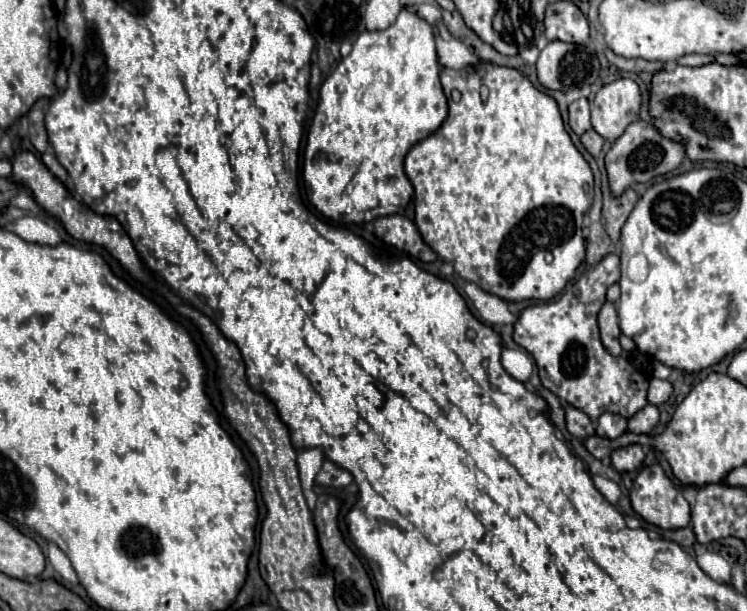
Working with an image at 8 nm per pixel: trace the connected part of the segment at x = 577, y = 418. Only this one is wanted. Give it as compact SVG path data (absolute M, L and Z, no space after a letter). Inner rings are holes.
M565 405L565 423L567 423L567 431L577 439L585 439L595 433L591 419L583 411L571 405Z

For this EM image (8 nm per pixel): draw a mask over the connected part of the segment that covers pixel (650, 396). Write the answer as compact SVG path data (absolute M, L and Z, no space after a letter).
M651 379L649 381L649 393L647 393L647 401L651 405L661 405L669 399L671 395L671 383L669 381L661 381L661 379Z

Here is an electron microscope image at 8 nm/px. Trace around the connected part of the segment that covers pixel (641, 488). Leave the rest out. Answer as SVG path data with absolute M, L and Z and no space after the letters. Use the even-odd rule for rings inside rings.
M659 463L639 469L637 477L633 479L633 487L629 489L629 499L631 499L633 511L639 513L647 523L657 525L659 529L665 529L665 531L667 529L683 529L691 521L689 503L685 501L681 489L675 487L675 483L665 475L665 471Z

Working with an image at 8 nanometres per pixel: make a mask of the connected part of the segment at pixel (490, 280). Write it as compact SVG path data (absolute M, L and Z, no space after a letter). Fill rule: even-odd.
M479 63L475 67L467 67L467 69L459 69L459 71L443 69L441 71L441 85L443 85L443 91L445 91L447 101L449 101L449 115L435 133L431 133L427 139L419 141L405 157L405 173L407 173L409 181L413 183L413 189L415 189L415 225L419 229L419 233L423 235L423 241L437 255L441 255L445 261L453 263L455 271L465 281L471 281L471 283L479 285L483 291L493 291L497 287L497 297L501 297L501 299L509 299L509 301L525 301L525 299L547 301L547 299L555 297L557 293L561 293L561 289L567 285L567 281L573 279L575 269L579 267L579 263L585 257L583 215L585 215L585 211L589 209L589 205L593 201L593 173L591 173L587 161L583 159L583 155L573 145L569 133L565 131L563 119L559 115L555 99L541 93L541 91L537 91L529 83L529 79L525 75L521 75L517 69L509 69L509 67L501 67L501 65L493 65L493 63ZM483 83L489 89L487 101L483 101L481 93L479 93ZM453 89L461 91L461 101L459 103L451 101L449 93ZM547 253L553 255L551 263L545 261Z

